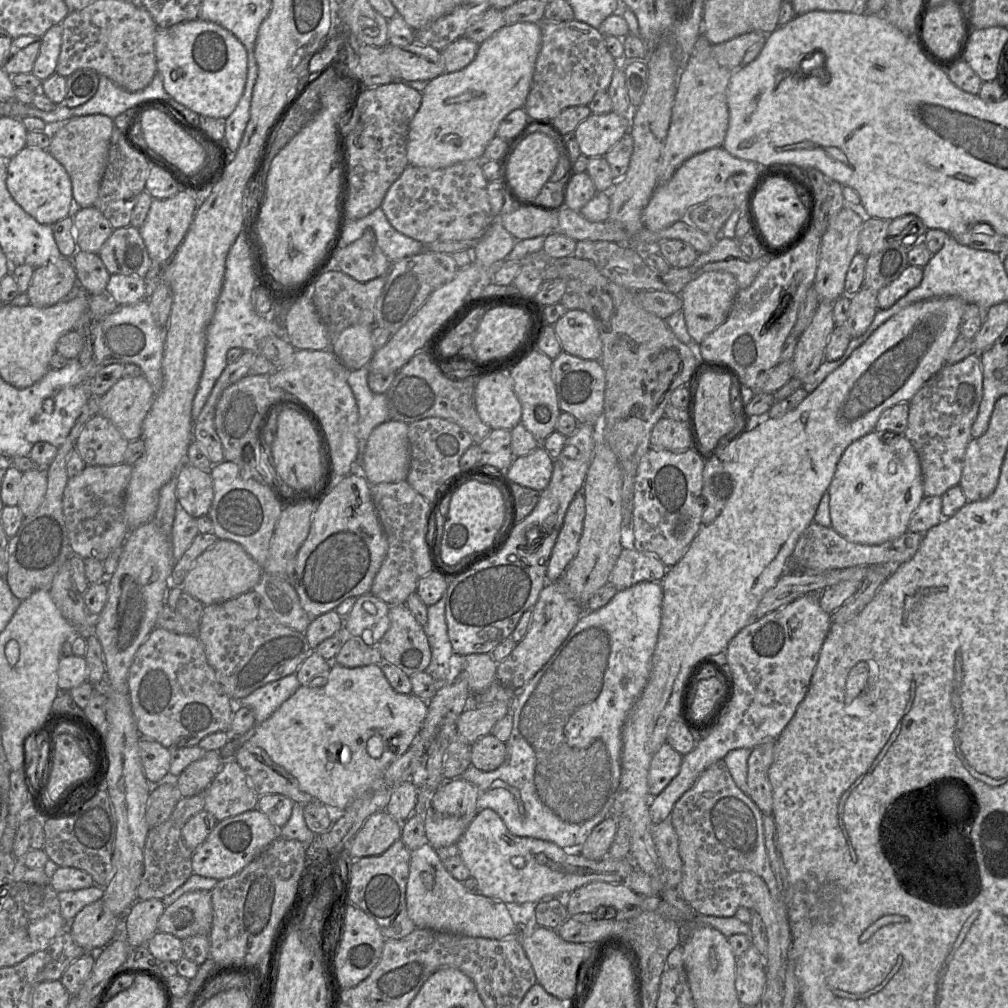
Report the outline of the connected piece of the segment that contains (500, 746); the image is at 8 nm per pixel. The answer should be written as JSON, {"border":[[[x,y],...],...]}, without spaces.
{"border":[[[488,734],[471,746],[471,765],[485,772],[499,768],[506,757],[506,745]]]}

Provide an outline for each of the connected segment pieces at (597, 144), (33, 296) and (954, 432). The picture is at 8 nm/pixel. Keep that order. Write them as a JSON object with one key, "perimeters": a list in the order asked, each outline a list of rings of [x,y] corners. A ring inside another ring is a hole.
{"perimeters":[[[[613,111],[591,114],[575,129],[574,134],[581,154],[605,157],[606,153],[630,130],[630,117]]],[[[61,257],[35,268],[26,293],[30,304],[50,307],[72,295],[76,288],[78,280],[72,260]]],[[[973,353],[954,364],[945,364],[908,403],[908,423],[903,435],[918,454],[925,496],[942,496],[948,489],[959,485],[966,449],[972,439],[972,425],[978,415],[982,397],[980,355]]]]}

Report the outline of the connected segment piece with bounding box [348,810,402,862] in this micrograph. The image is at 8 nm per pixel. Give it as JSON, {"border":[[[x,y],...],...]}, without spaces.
{"border":[[[385,810],[372,814],[349,844],[350,862],[381,855],[400,839],[401,830],[402,823],[396,821]]]}

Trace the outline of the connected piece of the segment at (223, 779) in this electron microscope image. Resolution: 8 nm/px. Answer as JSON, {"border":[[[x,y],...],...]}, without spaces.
{"border":[[[225,761],[206,789],[204,810],[219,822],[256,809],[259,797],[239,764]]]}

